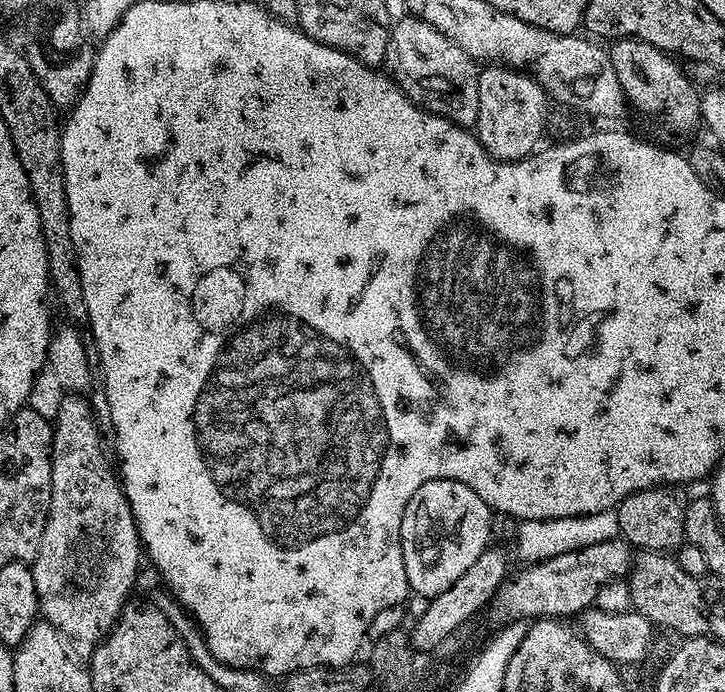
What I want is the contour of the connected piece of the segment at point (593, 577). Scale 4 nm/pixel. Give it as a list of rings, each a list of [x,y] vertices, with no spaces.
[[[617,538],[610,542],[598,542],[598,546],[570,550],[566,554],[558,554],[558,558],[521,567],[521,572],[513,571],[496,591],[496,616],[500,622],[579,617],[580,613],[595,605],[598,590],[602,590],[613,580],[627,577],[633,559],[634,552],[628,541]]]

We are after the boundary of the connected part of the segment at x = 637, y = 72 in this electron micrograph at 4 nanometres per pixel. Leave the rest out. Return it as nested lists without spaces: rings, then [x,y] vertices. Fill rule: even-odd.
[[[621,38],[608,48],[608,57],[612,63],[614,74],[618,74],[618,86],[622,86],[622,94],[629,105],[632,104],[644,116],[657,116],[664,124],[677,128],[680,132],[692,132],[700,119],[700,92],[697,85],[690,79],[683,67],[679,68],[677,61],[658,46],[650,46],[650,42]]]

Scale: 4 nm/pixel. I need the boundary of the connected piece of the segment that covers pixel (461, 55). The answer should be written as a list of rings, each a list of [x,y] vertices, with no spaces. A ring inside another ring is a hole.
[[[411,14],[397,19],[386,46],[387,71],[401,90],[419,108],[445,116],[459,128],[471,129],[478,118],[478,78],[480,68],[462,46],[454,46],[446,34],[438,34],[434,26]]]

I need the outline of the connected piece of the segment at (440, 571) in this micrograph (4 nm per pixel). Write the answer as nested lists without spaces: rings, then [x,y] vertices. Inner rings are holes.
[[[431,480],[410,498],[402,514],[402,558],[408,587],[423,598],[450,590],[490,547],[494,513],[470,486],[457,480]]]

